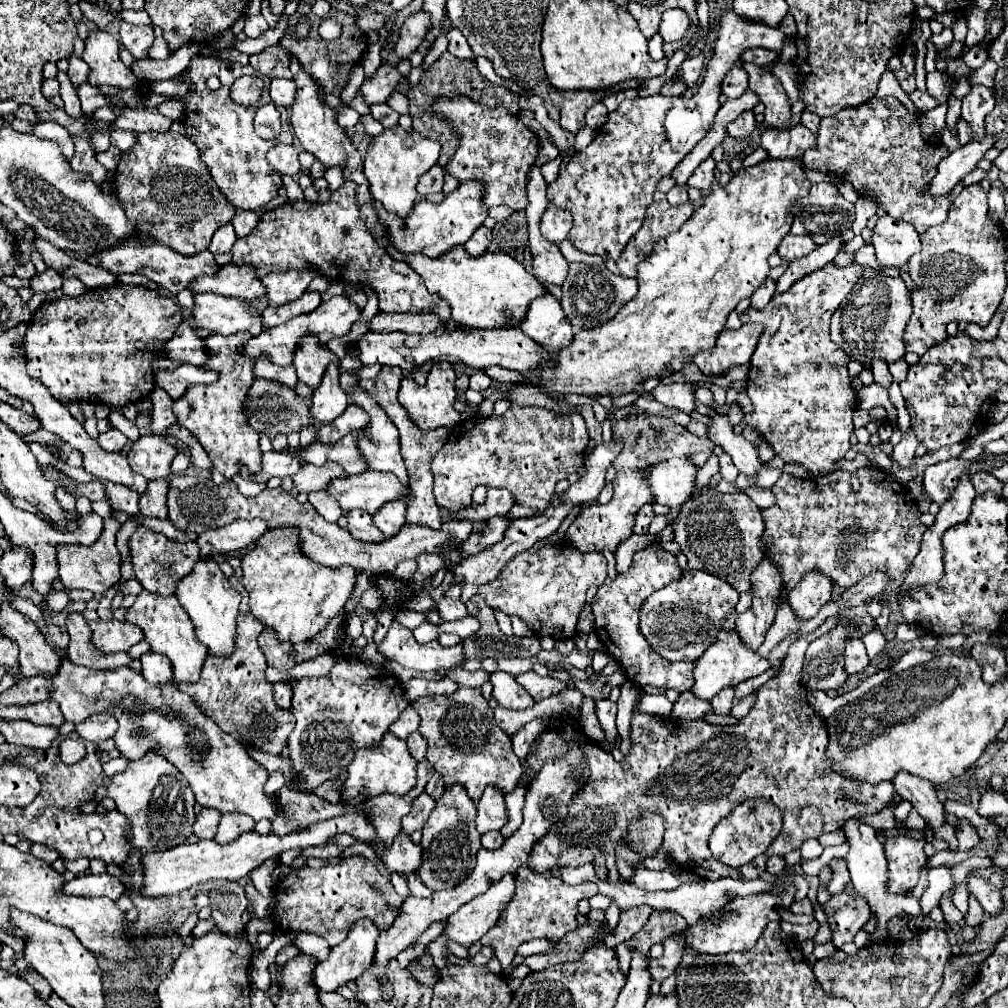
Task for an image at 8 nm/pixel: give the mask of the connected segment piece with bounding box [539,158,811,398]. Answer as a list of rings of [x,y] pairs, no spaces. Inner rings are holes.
[[[767,158],[751,168],[741,168],[737,172],[733,172],[729,184],[725,186],[717,186],[711,190],[711,194],[707,194],[707,198],[703,200],[703,204],[695,210],[695,214],[683,224],[683,228],[679,228],[677,232],[673,232],[671,236],[659,240],[655,244],[655,250],[653,254],[643,260],[643,264],[639,264],[639,274],[637,274],[637,280],[639,280],[639,292],[635,296],[635,300],[627,302],[621,312],[609,320],[607,324],[601,324],[599,328],[593,328],[593,330],[583,330],[583,332],[577,332],[571,346],[563,348],[559,352],[559,358],[555,362],[555,366],[549,366],[543,370],[543,380],[541,380],[541,388],[547,390],[547,392],[573,392],[573,394],[585,394],[585,396],[621,396],[625,392],[631,392],[637,384],[643,384],[647,378],[663,378],[663,372],[665,372],[665,378],[667,376],[673,376],[675,372],[679,372],[685,364],[689,364],[693,360],[693,356],[701,350],[711,350],[717,342],[717,334],[725,328],[725,320],[727,320],[727,314],[735,310],[735,306],[743,300],[743,298],[749,298],[763,282],[765,278],[769,276],[769,264],[767,264],[767,258],[777,250],[779,242],[783,240],[783,236],[789,232],[791,228],[791,222],[793,222],[793,216],[791,216],[791,208],[795,204],[797,198],[803,198],[807,196],[811,190],[811,182],[807,180],[805,176],[805,170],[803,170],[803,164],[799,160],[773,160],[773,158]]]

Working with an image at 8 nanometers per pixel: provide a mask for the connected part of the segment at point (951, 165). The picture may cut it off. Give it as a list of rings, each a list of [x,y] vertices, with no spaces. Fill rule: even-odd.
[[[985,136],[981,140],[971,140],[969,144],[953,150],[947,158],[943,158],[943,164],[939,164],[939,172],[931,182],[931,192],[935,192],[935,196],[949,194],[965,174],[975,170],[979,160],[989,148],[993,148],[993,144],[995,136]]]

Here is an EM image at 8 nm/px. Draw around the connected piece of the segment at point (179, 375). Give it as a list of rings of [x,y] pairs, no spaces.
[[[181,364],[177,370],[167,372],[161,370],[155,374],[155,384],[163,388],[173,400],[181,398],[185,390],[193,384],[211,384],[217,380],[217,372],[211,372],[207,368],[191,366],[191,364]]]

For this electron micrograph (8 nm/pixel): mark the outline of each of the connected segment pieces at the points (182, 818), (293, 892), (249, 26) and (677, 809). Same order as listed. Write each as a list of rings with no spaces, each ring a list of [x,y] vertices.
[[[149,750],[139,760],[129,760],[127,768],[111,778],[107,798],[117,804],[117,810],[127,816],[131,826],[131,844],[141,852],[157,852],[179,846],[193,834],[195,794],[183,774],[157,750]]]
[[[351,856],[319,870],[301,866],[275,888],[275,900],[275,918],[281,928],[313,932],[323,936],[331,946],[343,942],[359,918],[371,918],[381,930],[389,928],[403,902],[389,876],[381,876],[377,866],[363,856]]]
[[[249,16],[245,18],[245,34],[249,38],[259,38],[267,30],[267,20],[263,16]]]
[[[829,616],[815,632],[797,638],[789,646],[779,674],[759,688],[749,714],[733,726],[633,712],[631,754],[627,756],[631,770],[627,772],[609,752],[587,740],[579,726],[575,730],[575,726],[563,724],[557,730],[543,732],[539,736],[539,750],[527,758],[527,764],[537,772],[543,760],[567,752],[565,740],[581,738],[589,758],[591,780],[577,792],[575,800],[571,800],[567,820],[559,820],[559,824],[535,844],[527,864],[539,868],[539,872],[553,870],[555,864],[571,864],[577,868],[579,864],[593,862],[599,854],[605,856],[613,852],[615,856],[623,856],[627,864],[637,866],[639,856],[623,844],[623,832],[627,832],[635,808],[643,804],[643,808],[663,814],[665,840],[659,854],[673,856],[679,870],[695,872],[711,882],[721,878],[757,880],[761,872],[765,872],[767,854],[757,856],[743,868],[727,868],[719,864],[707,848],[715,824],[727,816],[739,800],[747,800],[747,796],[767,796],[767,800],[781,808],[783,828],[773,840],[769,856],[785,856],[801,848],[805,840],[841,828],[847,818],[881,812],[885,804],[891,804],[895,794],[893,784],[879,782],[873,786],[845,778],[833,770],[833,762],[825,756],[829,744],[825,720],[807,702],[807,688],[801,684],[807,646],[821,634],[827,634],[835,626],[835,620],[837,616]]]

